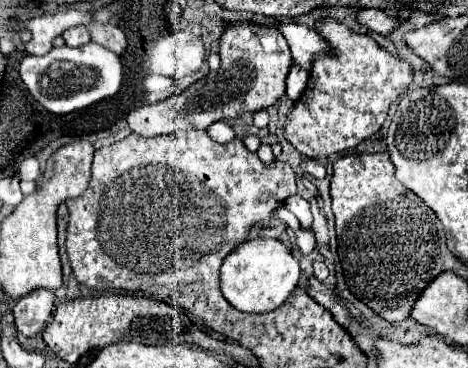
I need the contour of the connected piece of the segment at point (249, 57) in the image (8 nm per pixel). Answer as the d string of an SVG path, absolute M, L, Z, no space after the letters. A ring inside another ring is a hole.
M249 19L229 21L221 33L221 39L219 39L219 55L221 55L221 69L217 73L203 77L201 81L197 81L189 89L181 91L179 95L173 95L173 97L163 99L159 103L145 105L145 107L131 111L127 115L127 123L129 123L131 131L141 135L141 137L155 137L155 135L175 133L175 129L189 129L189 127L207 129L215 121L233 119L233 117L239 117L241 113L247 113L247 111L255 113L259 109L265 109L285 95L285 79L287 79L287 73L293 65L293 59L291 59L291 51L287 47L287 41L283 39L283 35L279 35L279 31L275 31L267 25L257 27L257 23L249 21Z

